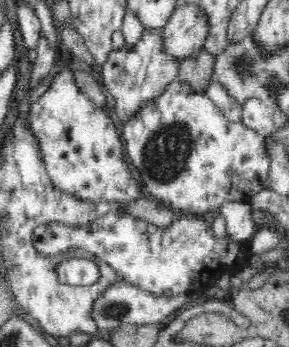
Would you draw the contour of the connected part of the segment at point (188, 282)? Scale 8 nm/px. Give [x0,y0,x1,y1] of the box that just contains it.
[33,207,272,298]

